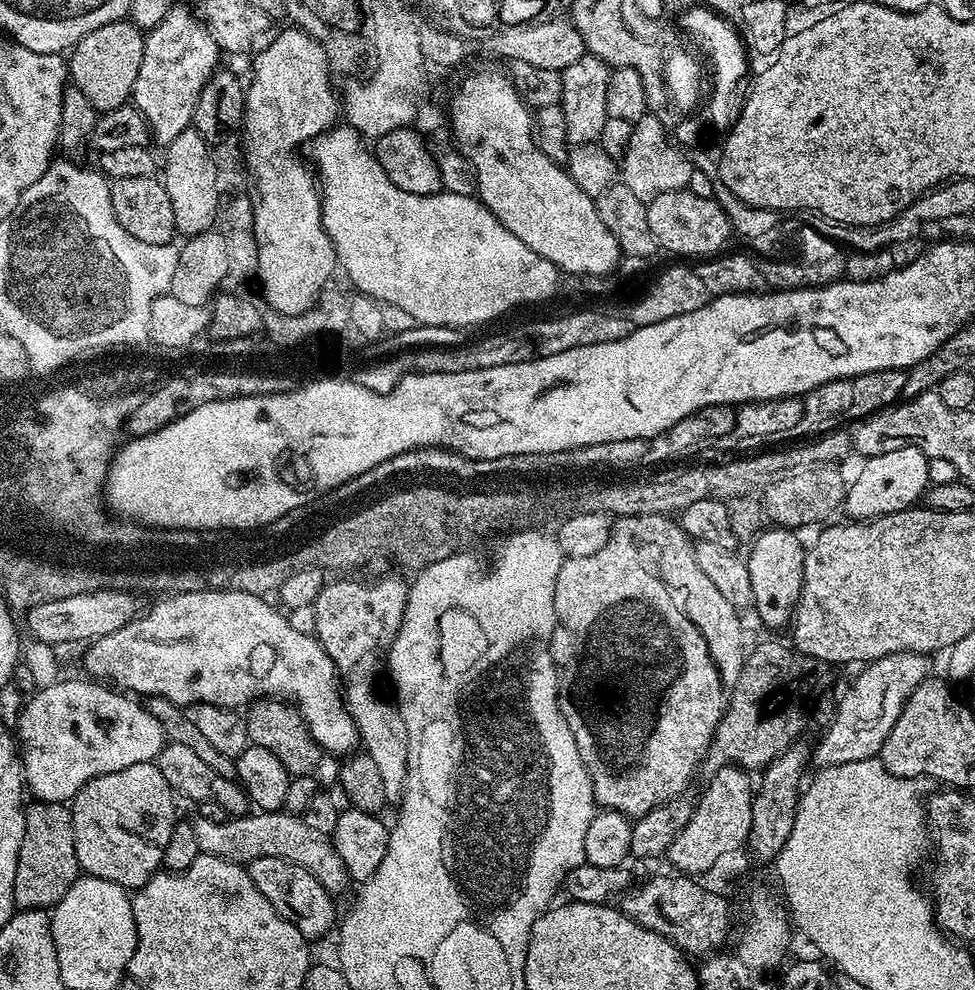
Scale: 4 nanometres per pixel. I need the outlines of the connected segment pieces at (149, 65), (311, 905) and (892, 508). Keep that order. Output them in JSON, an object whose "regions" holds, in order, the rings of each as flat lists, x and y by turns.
{"regions":[[[183,6,172,8,159,26,144,38,142,66,138,66,138,78,130,100,144,115,151,139,157,140,160,146,174,142,182,130,193,127,192,115,198,98,213,72,217,71,219,64,216,63,222,59,220,48,208,29,193,16]],[[260,857,247,865,250,878,258,890,290,922,306,937,309,942,316,942,319,936,324,936,328,931,333,931,338,920,336,908,332,905,334,896,323,888,322,882,310,870,296,865,292,861,280,857]],[[901,446,890,450,886,454,878,454,877,456,869,456,863,461,864,465,846,488,846,495,842,505,843,511,849,512,849,517,855,518,860,522,867,522,878,516,885,516,891,512,901,512,904,508,911,508,917,503,916,500,925,495,928,483,928,457,922,454,922,450]]]}

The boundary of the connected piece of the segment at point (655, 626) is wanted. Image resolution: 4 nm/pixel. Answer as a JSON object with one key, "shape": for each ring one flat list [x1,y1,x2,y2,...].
{"shape":[[620,518,613,523,612,533,608,541,600,550,594,554,586,554,586,558,565,559,558,570,558,578,554,586,554,606,556,607,556,619,561,625,566,625,573,632,574,637,587,646,589,659,582,669,583,678,575,684,576,696,564,708,571,721,572,730,576,732,574,742,578,742,578,754,582,758,584,768,588,771,588,777,592,779,592,798,601,809,609,812,620,812,629,818,639,818,647,814,651,808,657,808,668,800,677,799,680,792,692,780,696,768,701,767,705,754,712,741,712,735,726,707,726,689,720,681,718,670,710,658,710,650,706,646,706,638,682,614,682,610,674,602,670,590,642,562,638,554,638,546,633,541,634,524,631,519]]}

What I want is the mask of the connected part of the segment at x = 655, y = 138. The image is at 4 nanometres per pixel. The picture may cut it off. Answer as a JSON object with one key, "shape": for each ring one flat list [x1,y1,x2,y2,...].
{"shape":[[649,114,632,125,630,146,626,146,618,164,619,179,634,194,634,198,645,202,658,198,658,194,670,194,687,189,690,174,694,170,689,157,684,152,679,152,681,149,670,139,669,129,668,132,664,129,660,119,659,115]]}

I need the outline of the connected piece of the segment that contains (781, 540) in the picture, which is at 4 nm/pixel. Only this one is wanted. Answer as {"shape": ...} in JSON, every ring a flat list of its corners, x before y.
{"shape":[[768,526,751,541,746,563,750,570,752,603,754,612,768,628,787,629,792,622,792,613,800,597,804,581,805,541,800,541,795,531,790,528]]}

